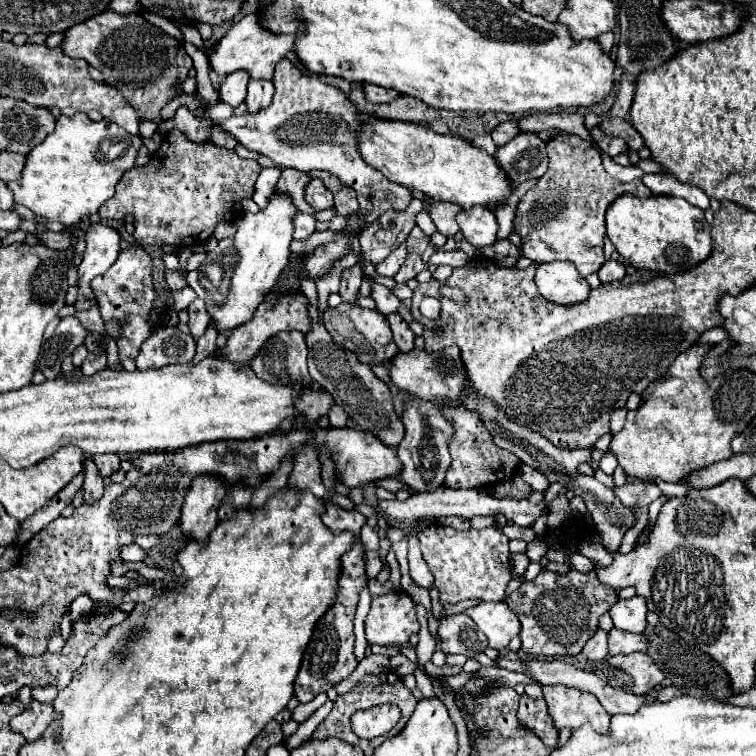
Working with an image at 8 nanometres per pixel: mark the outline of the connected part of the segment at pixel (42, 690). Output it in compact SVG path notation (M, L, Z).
M36 687L36 689L32 689L34 699L42 701L42 703L52 703L56 699L56 693L58 693L56 687Z

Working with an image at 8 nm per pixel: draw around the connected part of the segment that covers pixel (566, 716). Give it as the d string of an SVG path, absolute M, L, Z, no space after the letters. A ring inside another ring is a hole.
M546 685L542 687L542 691L544 701L548 705L548 713L558 729L576 729L584 723L590 723L598 733L608 731L610 715L596 699L596 695L564 685Z

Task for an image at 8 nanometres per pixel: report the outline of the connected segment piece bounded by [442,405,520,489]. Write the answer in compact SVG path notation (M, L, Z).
M442 405L442 413L454 423L456 435L452 437L450 443L450 455L452 455L452 465L446 475L446 485L452 489L474 489L474 487L486 487L492 483L500 483L504 479L510 479L516 475L520 467L520 459L512 455L510 451L504 451L492 443L492 437L488 435L486 427L472 415L470 411L464 411L462 405Z

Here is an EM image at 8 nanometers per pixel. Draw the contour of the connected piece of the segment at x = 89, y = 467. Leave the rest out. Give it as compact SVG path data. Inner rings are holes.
M86 459L84 471L86 471L84 487L82 487L84 489L84 503L96 503L104 493L104 483L102 483L100 475L96 475L96 465L92 463L92 459Z

